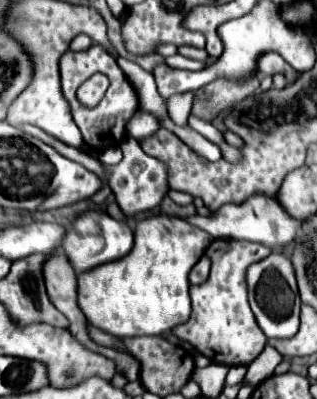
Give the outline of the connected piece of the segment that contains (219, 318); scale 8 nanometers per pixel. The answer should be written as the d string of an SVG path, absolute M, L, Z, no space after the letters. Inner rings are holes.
M215 239L207 247L205 255L211 259L211 275L203 285L191 287L191 319L175 327L171 333L191 343L213 363L225 363L229 367L249 365L263 351L267 338L257 325L249 305L247 267L251 267L251 263L263 261L267 255L271 255L271 249L251 241Z

